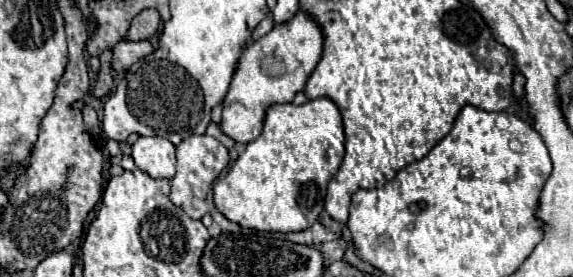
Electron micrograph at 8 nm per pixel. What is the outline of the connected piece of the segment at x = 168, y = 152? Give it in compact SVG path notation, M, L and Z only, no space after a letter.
M141 136L131 148L137 168L147 172L151 178L171 180L175 176L175 146L167 138Z

